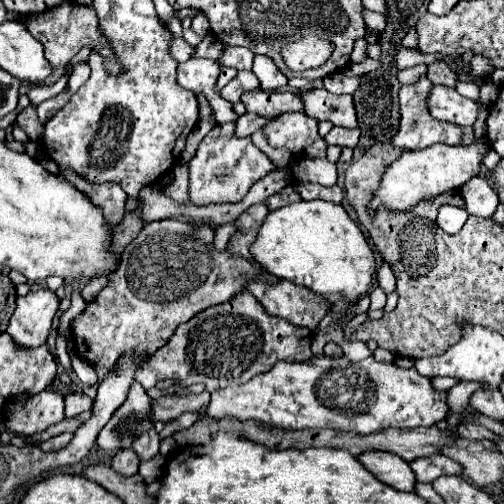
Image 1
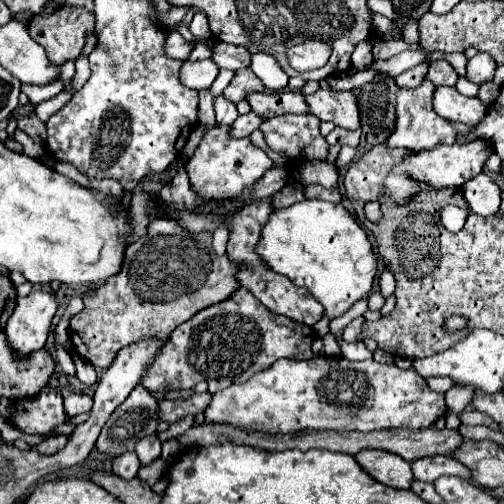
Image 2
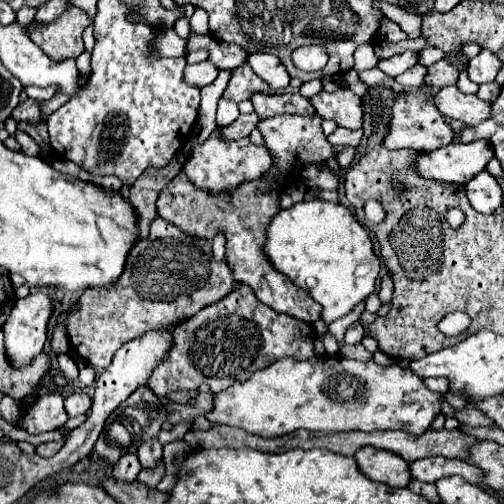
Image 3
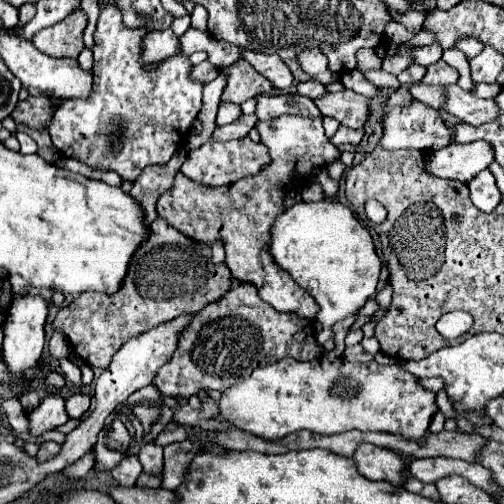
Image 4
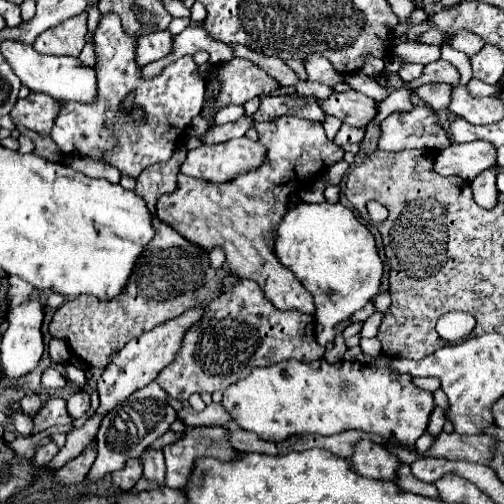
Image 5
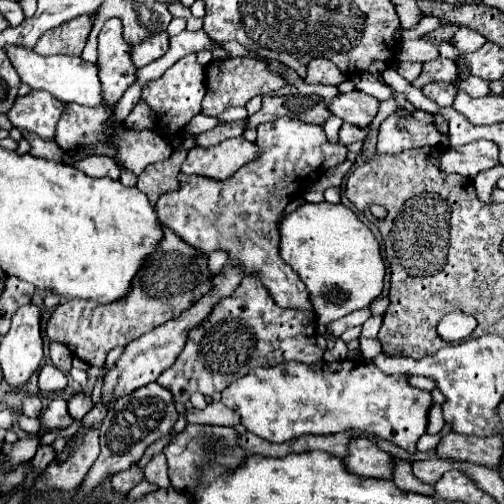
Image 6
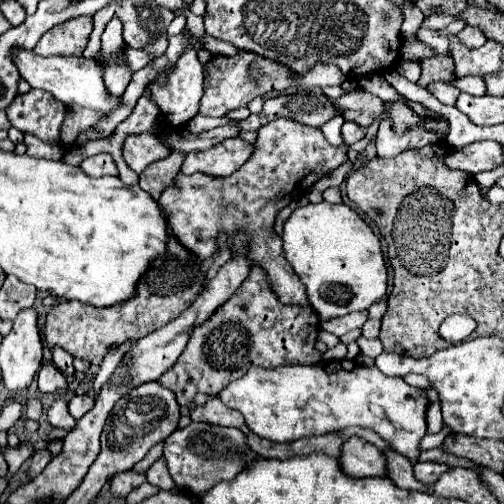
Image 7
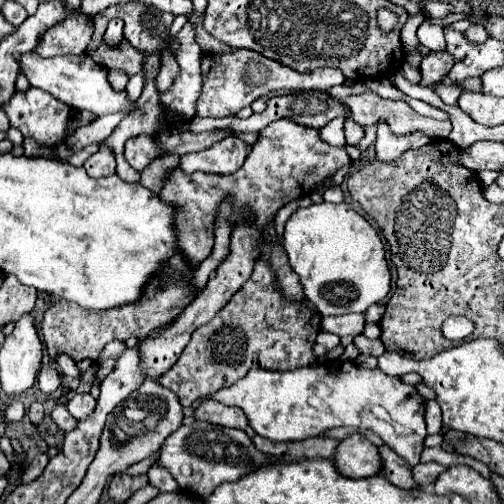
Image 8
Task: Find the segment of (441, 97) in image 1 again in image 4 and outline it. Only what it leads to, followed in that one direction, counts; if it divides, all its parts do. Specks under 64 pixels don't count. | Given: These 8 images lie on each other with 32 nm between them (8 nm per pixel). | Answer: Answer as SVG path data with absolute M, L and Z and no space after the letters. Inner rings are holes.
M452 84L446 88L446 106L444 110L472 126L484 124L488 120L496 120L496 116L500 116L500 108L496 108L494 98L476 98L474 94L470 94L468 90L460 88L458 84Z

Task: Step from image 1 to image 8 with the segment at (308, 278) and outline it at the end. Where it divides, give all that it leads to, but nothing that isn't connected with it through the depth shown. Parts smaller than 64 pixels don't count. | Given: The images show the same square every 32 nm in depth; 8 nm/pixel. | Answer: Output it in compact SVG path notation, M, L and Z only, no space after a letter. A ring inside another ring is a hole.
M320 202L296 210L286 222L282 240L290 266L298 274L304 288L304 296L316 304L322 316L338 316L350 312L362 314L372 304L380 304L390 292L392 274L386 262L384 244L374 226L346 202ZM336 284L348 284L356 296L344 300L332 294L332 286Z

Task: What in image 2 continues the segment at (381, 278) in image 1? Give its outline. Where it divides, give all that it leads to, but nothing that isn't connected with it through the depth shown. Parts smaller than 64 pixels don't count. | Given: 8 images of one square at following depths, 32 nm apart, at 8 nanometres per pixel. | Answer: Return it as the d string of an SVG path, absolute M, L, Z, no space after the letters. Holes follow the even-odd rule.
M384 270L380 274L380 292L385 299L390 298L394 294L394 276L390 270Z

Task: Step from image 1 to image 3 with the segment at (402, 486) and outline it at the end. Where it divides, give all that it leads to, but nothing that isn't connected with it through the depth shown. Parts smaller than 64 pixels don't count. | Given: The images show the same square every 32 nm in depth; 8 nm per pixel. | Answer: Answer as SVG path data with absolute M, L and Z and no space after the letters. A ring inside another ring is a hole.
M360 448L354 458L364 476L370 476L370 480L376 482L390 484L392 488L406 488L412 478L408 462L394 452L384 452L378 448Z

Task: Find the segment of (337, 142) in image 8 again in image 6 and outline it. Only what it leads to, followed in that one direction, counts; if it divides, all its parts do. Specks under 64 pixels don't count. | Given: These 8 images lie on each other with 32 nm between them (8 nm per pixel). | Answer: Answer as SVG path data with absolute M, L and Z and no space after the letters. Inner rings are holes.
M330 116L328 120L326 120L326 124L322 126L322 130L326 132L326 138L328 138L328 142L338 142L338 130L340 130L340 126L342 126L342 120L338 118L338 116Z

